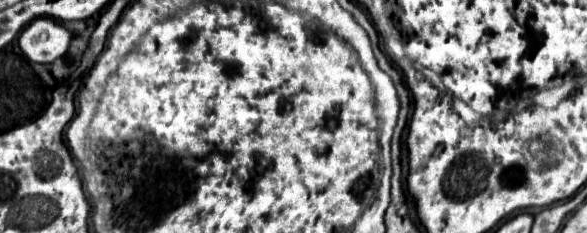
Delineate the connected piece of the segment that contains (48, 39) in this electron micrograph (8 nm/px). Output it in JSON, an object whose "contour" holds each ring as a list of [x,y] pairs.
{"contour":[[[38,17],[18,37],[22,53],[34,63],[52,63],[70,47],[70,31],[50,17]]]}

